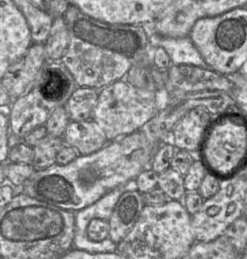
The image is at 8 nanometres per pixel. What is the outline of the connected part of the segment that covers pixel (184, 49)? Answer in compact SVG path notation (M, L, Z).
M150 24L148 42L151 47L162 47L170 57L172 64L195 65L204 69L211 69L191 41L189 35L180 38L162 36L152 30Z

